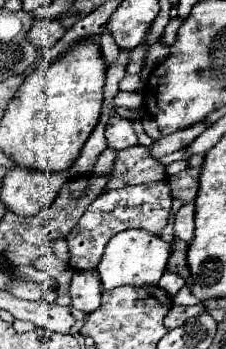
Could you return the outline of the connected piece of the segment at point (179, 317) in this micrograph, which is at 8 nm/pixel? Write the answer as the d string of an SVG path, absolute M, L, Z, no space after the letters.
M198 303L198 305L194 305L194 307L178 307L178 305L174 305L174 307L170 309L170 313L166 315L164 325L166 325L168 329L174 329L174 327L186 323L190 317L200 315L200 313L206 313L206 311L208 311L208 309L206 309L206 305L202 305L202 303Z

